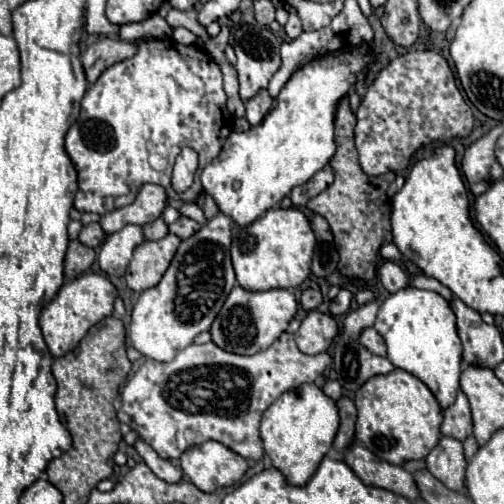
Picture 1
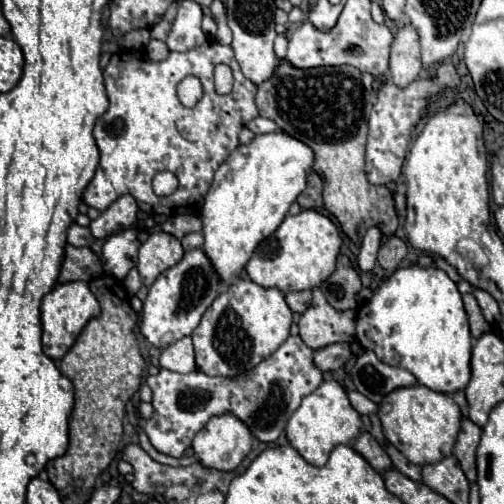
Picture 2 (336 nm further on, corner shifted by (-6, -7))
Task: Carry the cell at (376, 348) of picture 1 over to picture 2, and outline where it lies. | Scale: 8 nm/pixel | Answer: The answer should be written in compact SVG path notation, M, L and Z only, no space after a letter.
M333 343L315 351L315 365L321 371L337 371L353 357L349 343Z

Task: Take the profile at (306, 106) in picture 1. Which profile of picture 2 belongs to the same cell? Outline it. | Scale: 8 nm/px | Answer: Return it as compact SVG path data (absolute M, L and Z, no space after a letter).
M277 129L275 133L255 135L249 145L239 145L217 169L205 197L201 221L205 235L203 251L207 251L223 281L239 275L255 247L279 227L297 195L305 189L313 163L315 153L309 145Z

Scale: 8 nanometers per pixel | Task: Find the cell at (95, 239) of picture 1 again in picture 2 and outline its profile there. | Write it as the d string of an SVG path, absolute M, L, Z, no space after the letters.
M73 223L67 231L67 241L75 247L91 247L95 237L91 235L91 231L87 227L79 227L77 223Z

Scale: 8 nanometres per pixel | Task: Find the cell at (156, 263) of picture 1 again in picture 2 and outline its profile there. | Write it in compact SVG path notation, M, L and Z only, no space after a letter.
M163 231L153 233L139 249L139 263L137 271L141 275L143 285L151 285L161 273L171 269L183 259L183 247L181 243Z

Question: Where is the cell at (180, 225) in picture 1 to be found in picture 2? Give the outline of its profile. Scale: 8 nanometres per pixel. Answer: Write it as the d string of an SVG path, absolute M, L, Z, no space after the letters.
M189 233L189 235L185 235L185 237L181 239L181 243L183 243L183 249L185 249L185 251L191 251L191 249L203 245L203 235L201 235L201 233Z

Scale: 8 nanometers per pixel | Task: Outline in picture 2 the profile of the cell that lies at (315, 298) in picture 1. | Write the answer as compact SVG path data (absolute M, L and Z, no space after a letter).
M293 291L293 293L287 293L285 301L291 307L291 311L303 313L311 305L311 291Z

